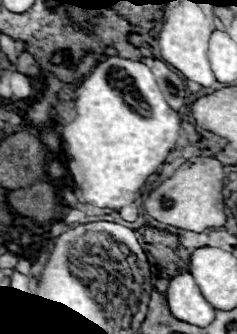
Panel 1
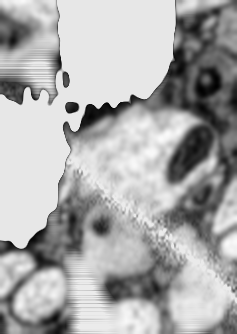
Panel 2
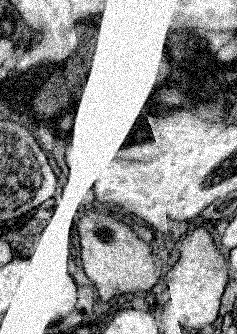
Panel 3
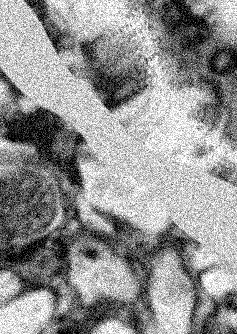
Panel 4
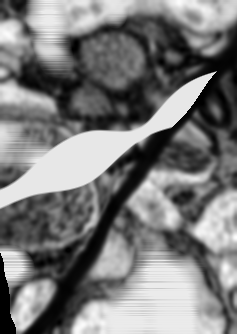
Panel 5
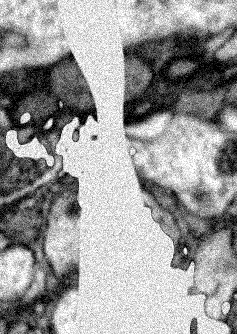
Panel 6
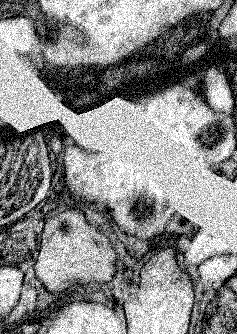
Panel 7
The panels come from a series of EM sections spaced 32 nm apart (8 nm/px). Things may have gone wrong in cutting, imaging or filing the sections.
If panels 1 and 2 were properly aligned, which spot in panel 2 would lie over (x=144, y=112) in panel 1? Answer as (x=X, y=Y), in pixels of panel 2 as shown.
(x=171, y=174)

